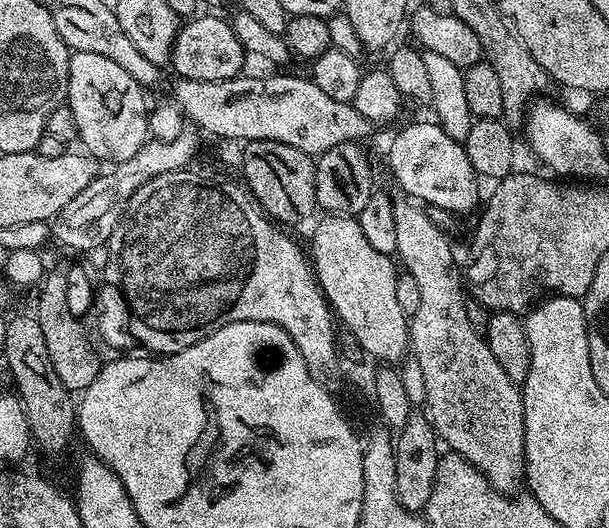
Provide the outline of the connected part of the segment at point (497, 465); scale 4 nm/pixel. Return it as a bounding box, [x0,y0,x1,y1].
[391,196,525,496]

